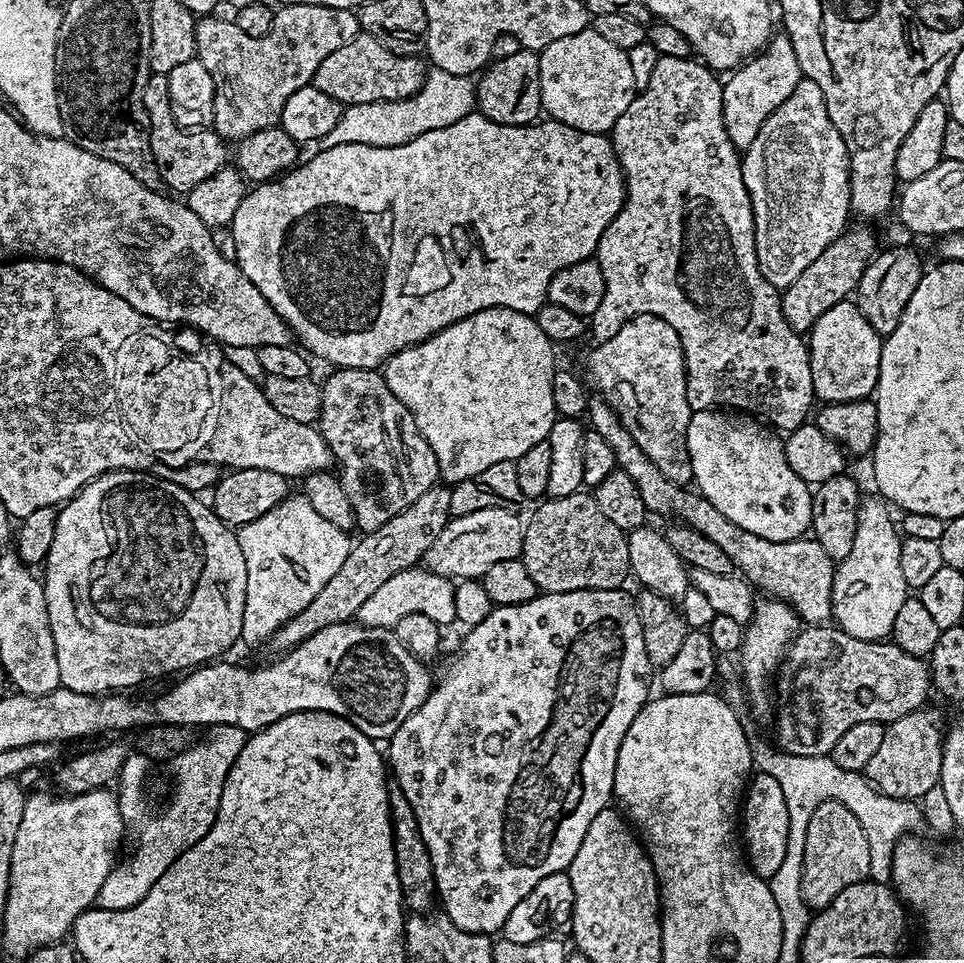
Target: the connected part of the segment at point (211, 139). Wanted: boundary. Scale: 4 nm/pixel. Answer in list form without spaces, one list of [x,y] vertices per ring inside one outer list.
[[[149,75],[146,90],[142,90],[142,102],[146,106],[146,114],[150,118],[150,150],[154,150],[154,162],[158,162],[158,174],[162,174],[165,189],[171,190],[173,193],[180,192],[176,194],[186,194],[191,188],[198,186],[198,182],[206,182],[206,178],[210,178],[218,169],[229,163],[229,145],[221,140],[215,130],[189,130],[180,128],[178,122],[174,122],[174,114],[170,114],[167,75]]]

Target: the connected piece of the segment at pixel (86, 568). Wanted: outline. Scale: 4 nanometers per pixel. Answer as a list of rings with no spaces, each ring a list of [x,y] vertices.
[[[144,470],[107,472],[80,489],[56,513],[54,542],[43,565],[42,581],[45,590],[46,610],[49,612],[50,630],[53,631],[57,650],[60,682],[63,687],[82,694],[112,694],[117,690],[132,690],[143,680],[155,676],[168,676],[171,672],[184,674],[193,668],[215,661],[232,643],[240,640],[242,610],[246,606],[246,558],[242,558],[242,546],[238,546],[236,532],[214,515],[207,503],[187,488],[174,486],[174,482],[162,480]]]

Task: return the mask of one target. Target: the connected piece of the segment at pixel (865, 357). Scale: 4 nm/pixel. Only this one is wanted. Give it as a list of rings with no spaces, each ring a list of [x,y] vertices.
[[[851,299],[830,306],[830,310],[826,310],[826,314],[822,314],[818,322],[814,322],[812,331],[807,333],[806,343],[814,382],[814,397],[817,401],[833,404],[867,400],[875,393],[882,358],[882,337],[876,333],[874,326],[870,326],[870,322],[866,322],[866,314],[862,314],[862,310]]]

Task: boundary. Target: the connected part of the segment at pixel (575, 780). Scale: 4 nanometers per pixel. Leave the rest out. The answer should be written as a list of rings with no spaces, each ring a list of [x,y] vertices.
[[[614,588],[610,590],[578,590],[577,592],[545,592],[536,595],[530,602],[522,602],[518,606],[501,604],[493,607],[492,612],[487,614],[482,622],[469,627],[464,633],[466,633],[464,641],[460,644],[461,652],[453,658],[448,673],[441,680],[439,677],[438,683],[428,693],[426,702],[422,702],[422,706],[418,706],[418,710],[414,710],[414,714],[410,714],[410,718],[406,718],[406,722],[402,722],[402,726],[398,726],[396,733],[387,741],[386,760],[390,765],[395,787],[400,788],[402,794],[406,794],[406,802],[410,802],[410,810],[414,810],[414,818],[418,818],[418,830],[422,830],[422,842],[426,842],[426,850],[430,850],[436,891],[439,903],[441,905],[444,903],[442,905],[444,915],[448,916],[450,922],[454,922],[454,926],[459,930],[491,937],[495,934],[494,932],[499,933],[503,929],[506,918],[510,918],[510,910],[514,910],[514,906],[518,906],[518,902],[522,902],[522,898],[526,898],[526,894],[530,894],[530,890],[534,890],[534,886],[538,886],[538,882],[542,882],[542,878],[568,869],[574,854],[578,854],[578,846],[582,846],[582,838],[586,838],[586,830],[590,830],[590,822],[594,822],[594,818],[598,818],[598,814],[604,808],[609,807],[614,796],[612,787],[614,786],[614,770],[618,762],[618,750],[622,746],[622,738],[626,738],[626,730],[630,730],[630,722],[634,722],[636,715],[644,709],[650,699],[648,675],[653,675],[654,669],[652,663],[646,658],[646,642],[642,642],[642,626],[638,618],[635,599],[631,595],[628,597],[624,590]]]

